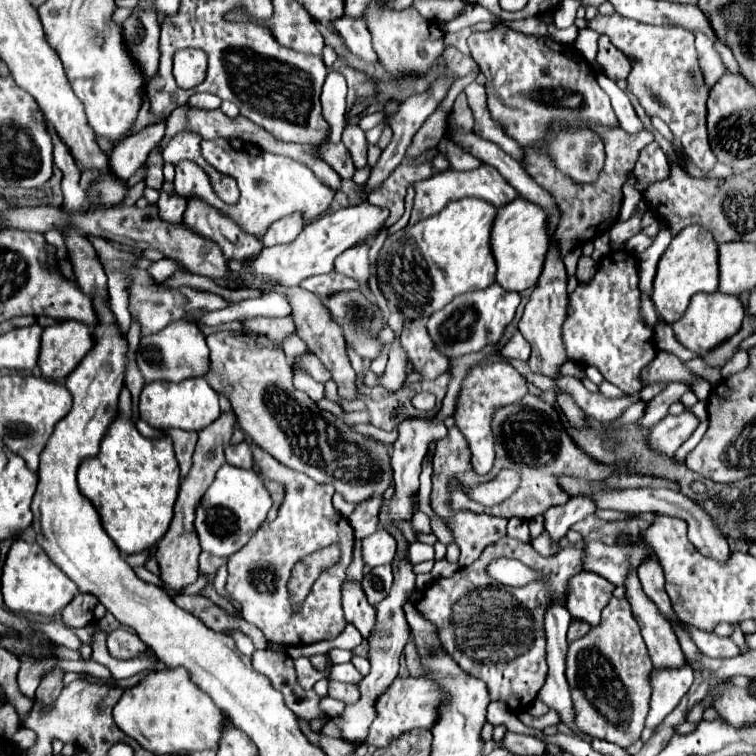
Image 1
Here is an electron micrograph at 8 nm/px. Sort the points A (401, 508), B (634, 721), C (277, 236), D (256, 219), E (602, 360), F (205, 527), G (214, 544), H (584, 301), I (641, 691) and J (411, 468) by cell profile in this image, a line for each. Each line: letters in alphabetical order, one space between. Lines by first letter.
A J
B I
C
D
E H
F G

